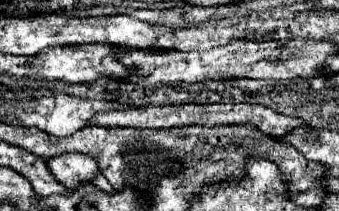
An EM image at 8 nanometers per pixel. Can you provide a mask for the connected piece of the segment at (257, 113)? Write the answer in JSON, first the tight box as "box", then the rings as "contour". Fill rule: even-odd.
{"box":[89,104,311,138],"contour":[[[175,104],[175,106],[147,106],[147,108],[129,108],[115,112],[99,112],[89,120],[93,126],[141,126],[141,128],[171,128],[171,126],[219,126],[219,124],[253,124],[261,132],[283,138],[297,128],[311,128],[303,120],[295,120],[293,116],[279,114],[261,104]]]}

